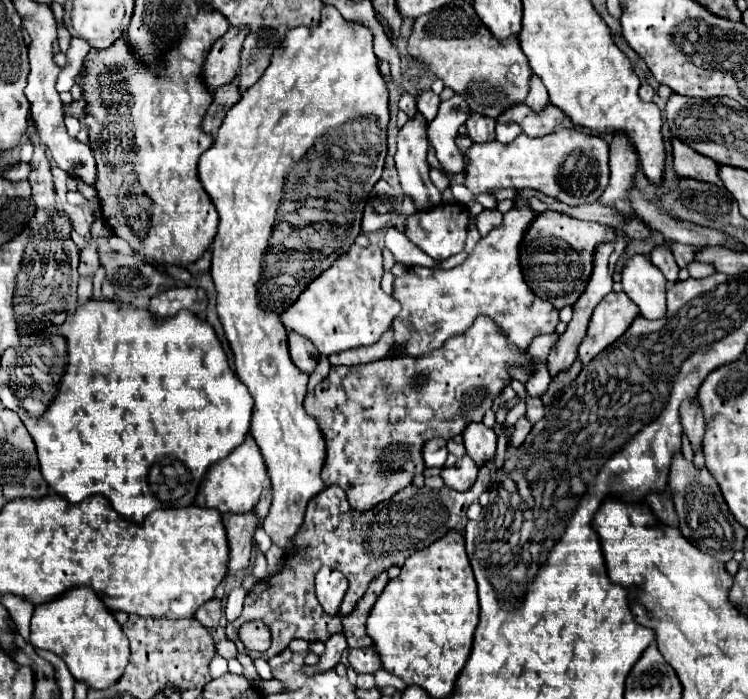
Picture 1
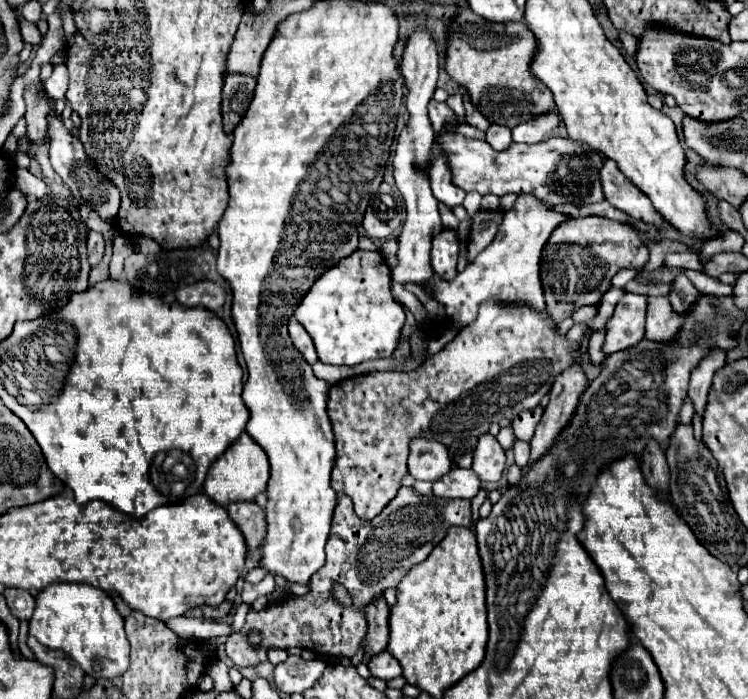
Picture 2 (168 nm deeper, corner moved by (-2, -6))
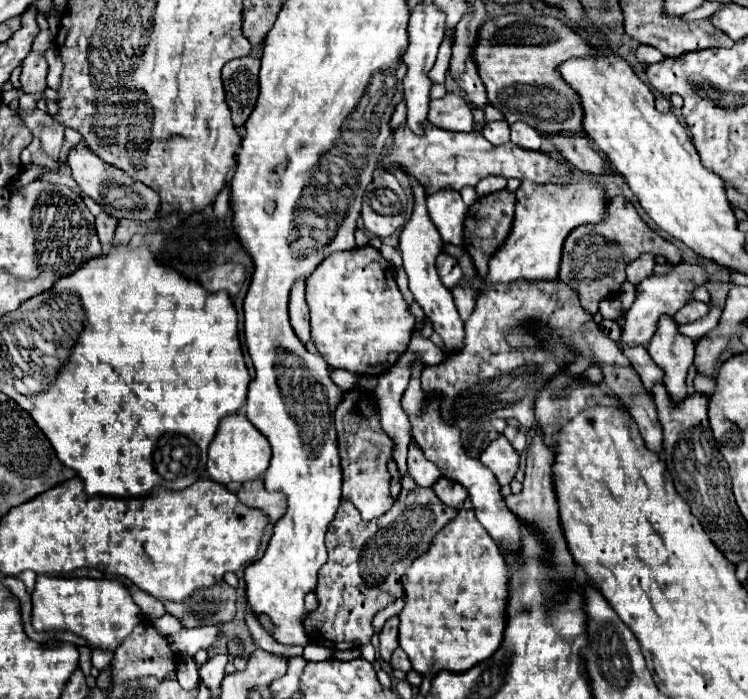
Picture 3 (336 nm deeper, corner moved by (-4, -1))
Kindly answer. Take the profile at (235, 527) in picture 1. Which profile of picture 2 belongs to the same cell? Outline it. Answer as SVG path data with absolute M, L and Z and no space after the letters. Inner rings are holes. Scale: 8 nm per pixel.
M230 503L228 505L230 519L238 523L244 533L248 549L260 549L262 539L266 535L266 515L260 505L252 503Z

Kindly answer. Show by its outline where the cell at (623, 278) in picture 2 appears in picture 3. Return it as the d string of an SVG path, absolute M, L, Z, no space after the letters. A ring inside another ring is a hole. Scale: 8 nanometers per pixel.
M628 280L620 288L620 300L622 300L624 310L628 310L628 306L632 306L632 302L634 302L634 284L630 284Z

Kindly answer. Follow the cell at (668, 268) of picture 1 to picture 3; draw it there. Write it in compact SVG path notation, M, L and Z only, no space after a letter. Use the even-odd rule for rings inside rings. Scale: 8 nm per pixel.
M688 300L686 306L682 306L682 308L676 312L674 320L676 320L678 324L690 324L690 322L694 322L694 320L706 316L706 314L708 314L708 304L698 302L698 300Z

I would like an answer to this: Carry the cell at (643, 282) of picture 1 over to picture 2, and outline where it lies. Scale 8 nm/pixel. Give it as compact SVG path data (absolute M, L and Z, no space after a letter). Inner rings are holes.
M648 297L646 339L656 343L670 343L670 339L674 339L680 327L682 317L674 313L668 297Z

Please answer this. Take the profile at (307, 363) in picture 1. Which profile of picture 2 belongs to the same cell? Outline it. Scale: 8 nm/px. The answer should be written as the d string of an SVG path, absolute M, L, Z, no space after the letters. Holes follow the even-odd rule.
M290 317L290 321L288 321L288 331L290 331L290 337L292 337L296 349L304 355L304 359L310 365L314 365L318 361L318 357L316 357L316 349L314 349L314 343L312 343L308 331L294 317Z

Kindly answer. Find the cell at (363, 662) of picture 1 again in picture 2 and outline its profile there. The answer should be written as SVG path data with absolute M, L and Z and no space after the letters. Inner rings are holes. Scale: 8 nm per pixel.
M384 651L380 655L374 655L372 661L368 663L368 667L370 667L370 671L372 671L374 677L380 677L384 681L390 681L390 679L402 675L400 663L388 651Z

